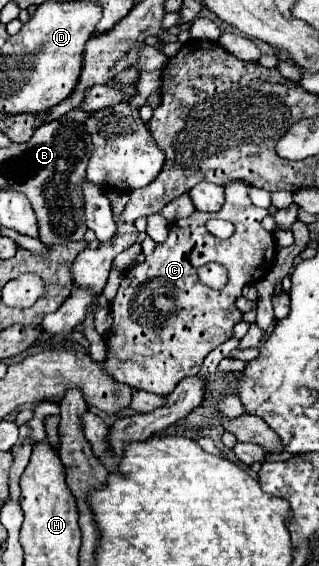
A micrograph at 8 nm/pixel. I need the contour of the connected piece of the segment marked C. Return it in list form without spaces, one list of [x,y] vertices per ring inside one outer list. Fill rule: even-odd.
[[[229,181],[225,185],[225,203],[219,211],[215,213],[195,211],[191,217],[175,221],[169,227],[169,237],[163,243],[155,245],[153,255],[149,255],[143,263],[123,273],[121,287],[111,303],[113,325],[105,335],[107,345],[105,369],[115,381],[125,383],[135,391],[141,389],[165,397],[177,387],[181,379],[197,375],[207,353],[225,343],[233,335],[233,325],[241,319],[241,311],[235,307],[235,299],[241,295],[243,285],[263,279],[275,265],[277,249],[273,235],[261,227],[261,221],[267,215],[269,215],[267,209],[255,207],[251,203],[249,185],[245,185],[243,181]],[[213,217],[231,221],[235,225],[235,231],[229,239],[217,239],[205,229],[207,219]],[[205,263],[219,263],[227,269],[229,281],[223,289],[211,289],[199,279],[197,269],[203,267]]]

